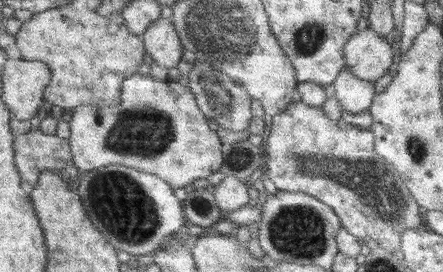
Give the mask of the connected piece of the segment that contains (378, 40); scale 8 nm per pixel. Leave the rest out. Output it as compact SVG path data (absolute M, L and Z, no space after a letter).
M366 29L356 31L343 46L345 66L352 75L363 81L378 80L389 68L393 68L390 44L386 38Z

